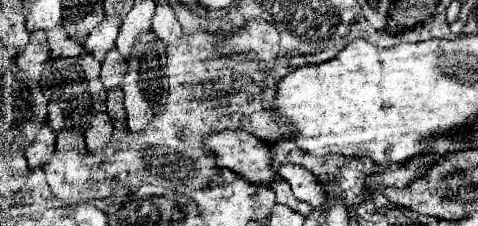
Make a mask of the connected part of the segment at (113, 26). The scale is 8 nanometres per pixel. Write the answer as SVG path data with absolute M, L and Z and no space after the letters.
M105 16L103 22L85 38L83 42L85 50L91 52L99 62L103 62L103 56L107 54L107 50L113 48L115 36L119 32L119 24L121 24L119 16Z

